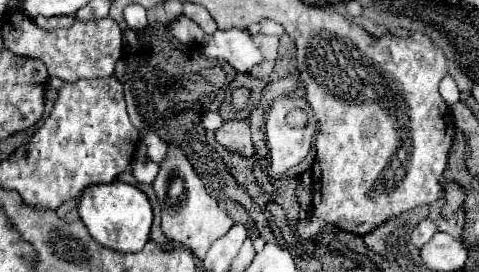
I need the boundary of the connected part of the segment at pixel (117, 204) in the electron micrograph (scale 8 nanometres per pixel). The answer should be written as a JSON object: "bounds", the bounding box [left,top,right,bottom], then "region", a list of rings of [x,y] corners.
{"bounds":[77,180,153,252],"region":[[[113,180],[109,184],[87,186],[77,204],[77,210],[79,210],[83,224],[91,232],[91,236],[99,244],[103,244],[111,250],[139,252],[141,246],[145,246],[149,242],[149,230],[151,230],[151,222],[153,222],[151,204],[149,204],[147,196],[131,184]]]}

